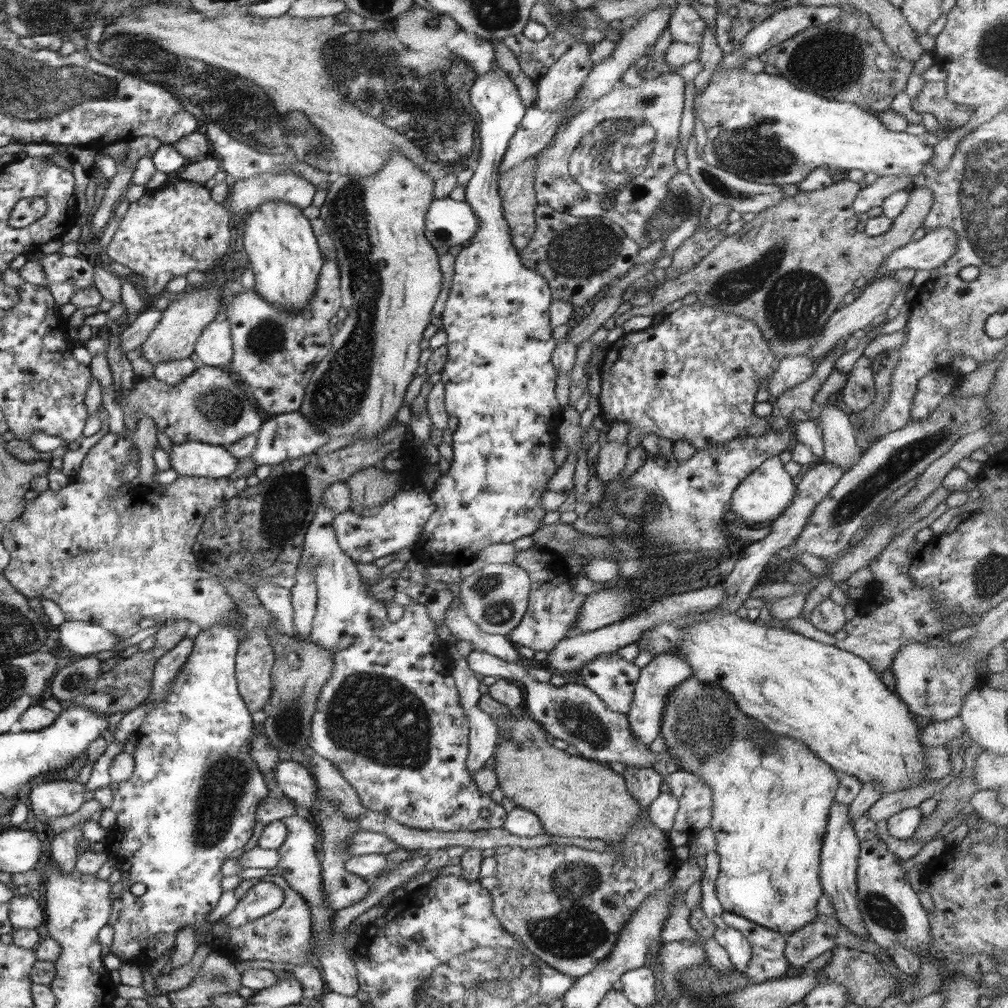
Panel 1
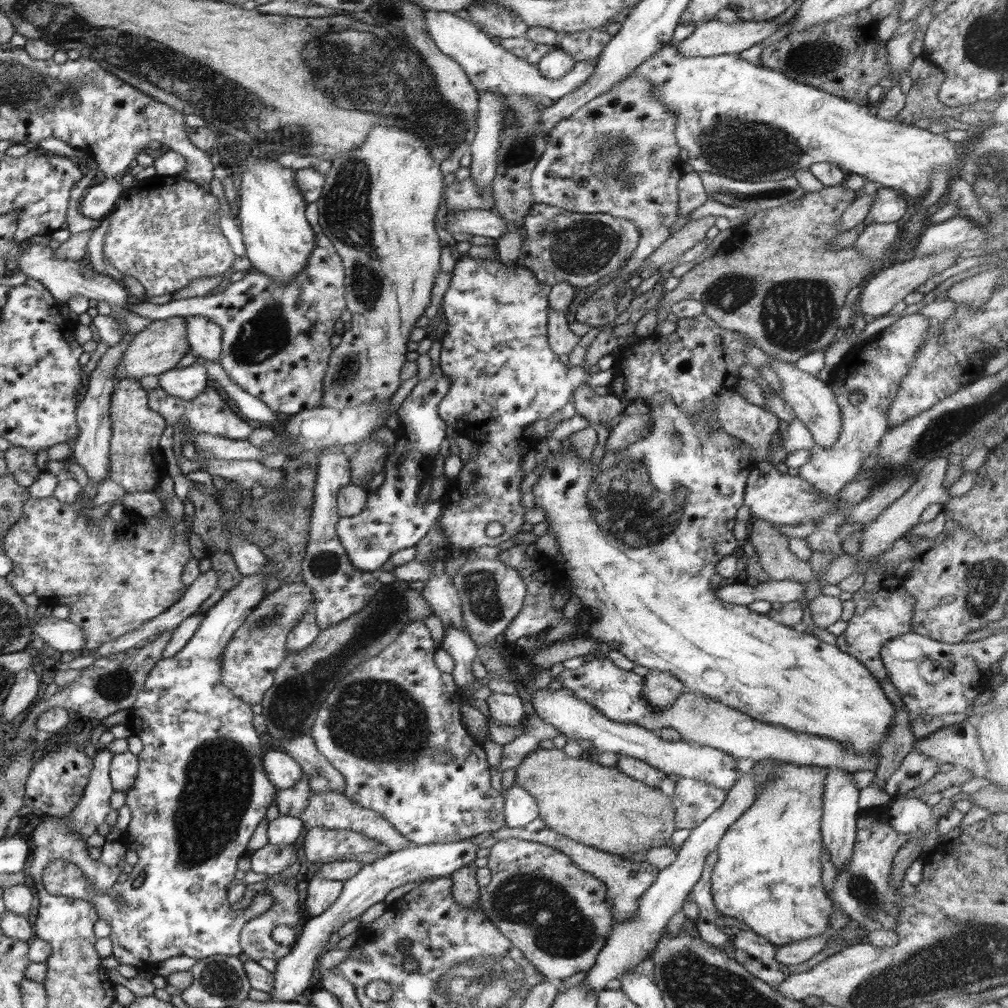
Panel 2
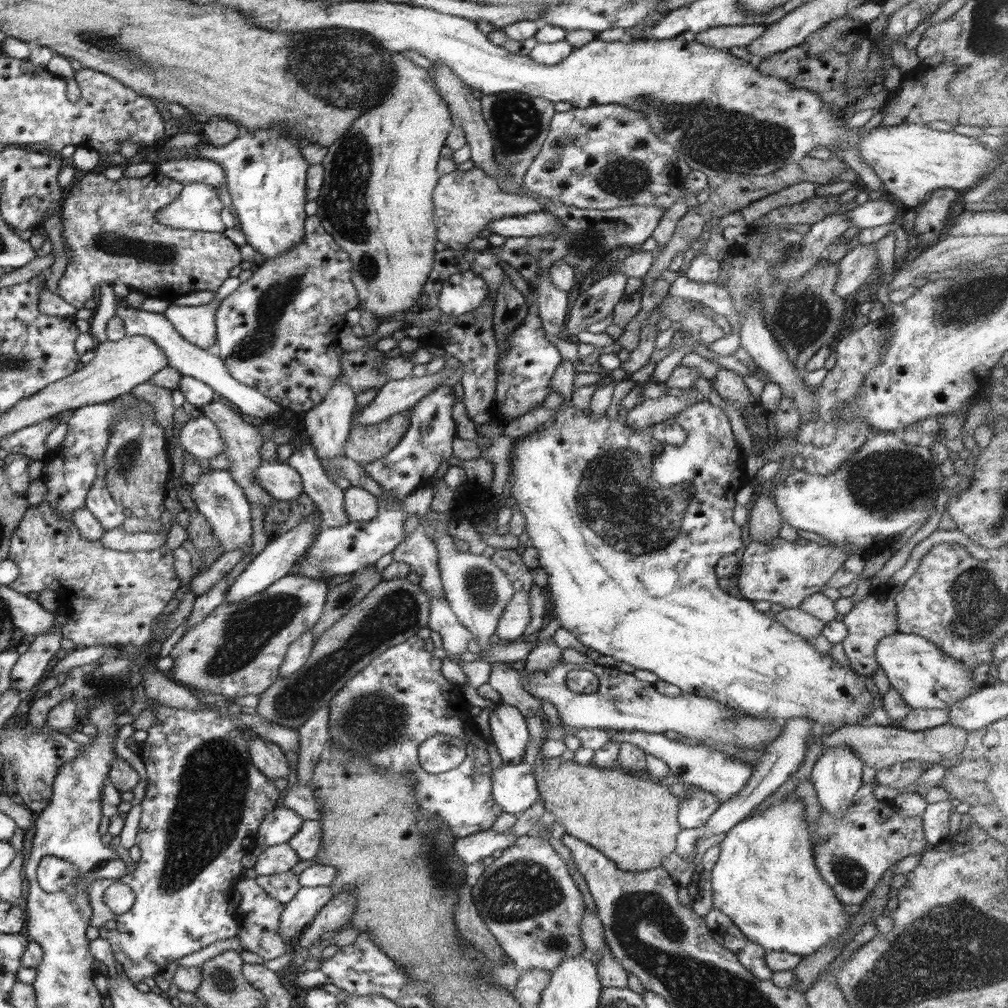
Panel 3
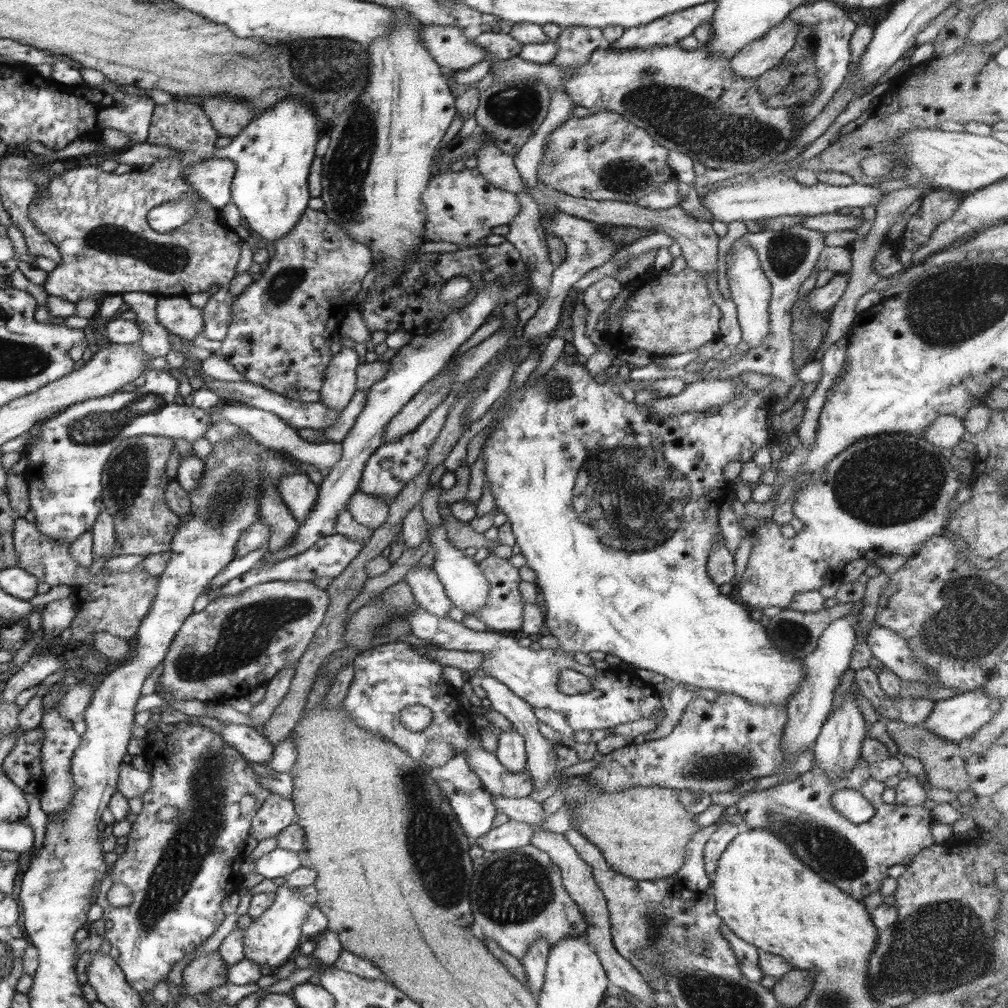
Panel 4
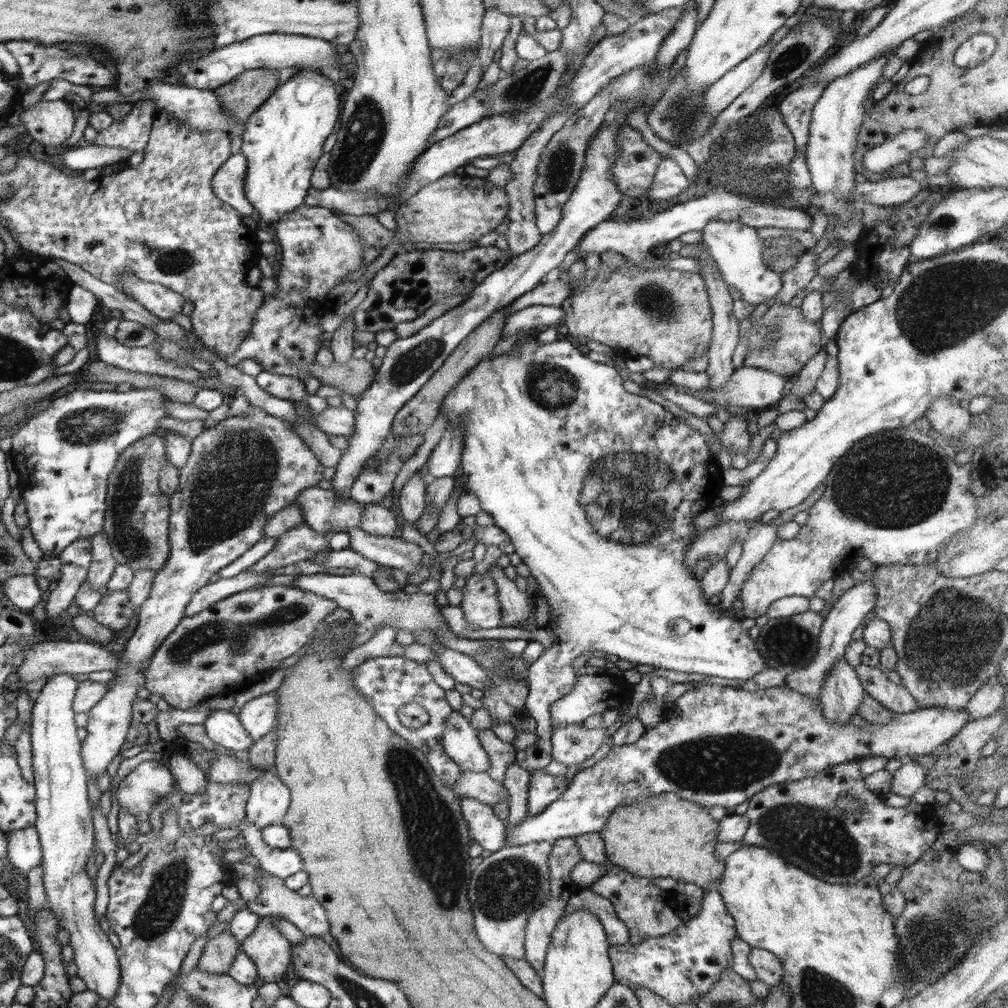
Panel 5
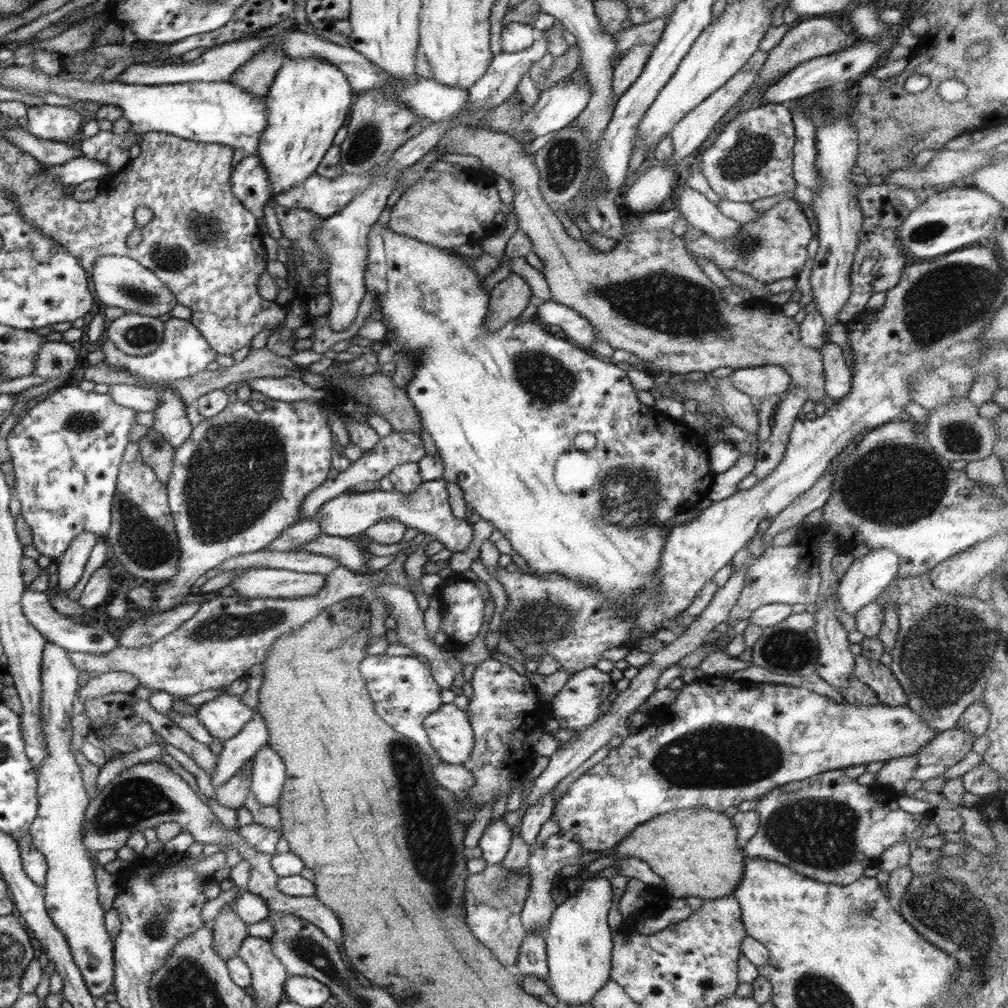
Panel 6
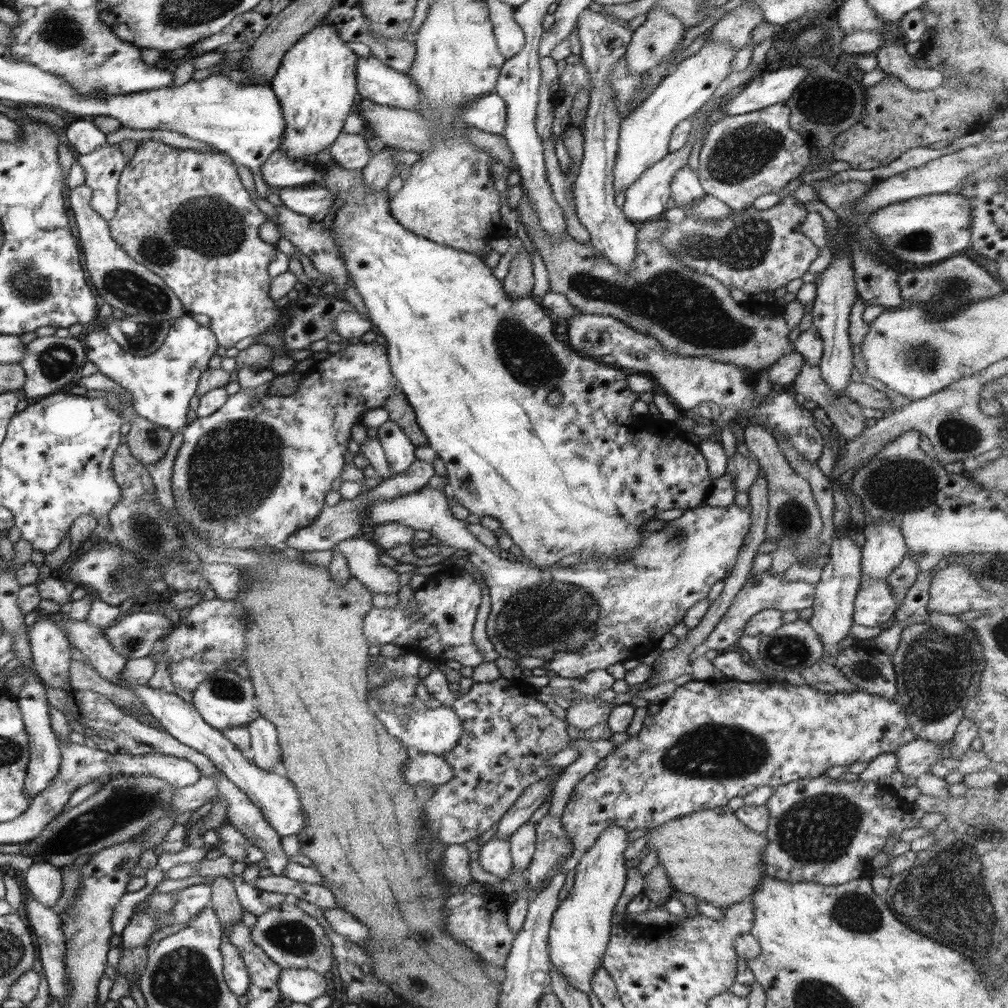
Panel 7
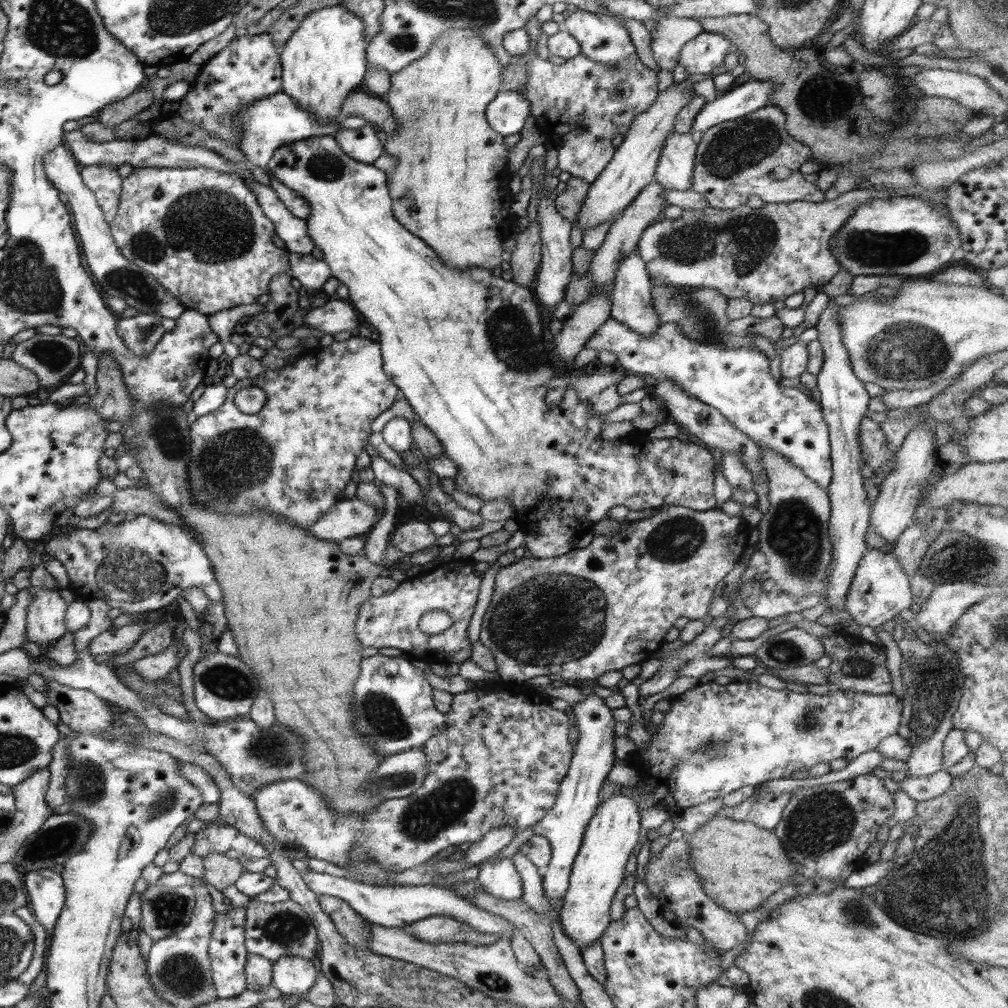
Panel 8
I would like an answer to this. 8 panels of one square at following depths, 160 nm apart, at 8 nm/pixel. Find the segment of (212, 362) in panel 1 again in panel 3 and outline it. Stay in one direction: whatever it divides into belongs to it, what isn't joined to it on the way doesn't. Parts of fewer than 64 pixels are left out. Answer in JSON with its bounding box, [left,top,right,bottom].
[163,276,242,351]

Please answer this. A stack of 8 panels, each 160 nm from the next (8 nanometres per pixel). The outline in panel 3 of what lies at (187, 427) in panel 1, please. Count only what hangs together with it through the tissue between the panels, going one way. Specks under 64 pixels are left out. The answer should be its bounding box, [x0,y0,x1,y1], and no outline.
[198,399,274,510]

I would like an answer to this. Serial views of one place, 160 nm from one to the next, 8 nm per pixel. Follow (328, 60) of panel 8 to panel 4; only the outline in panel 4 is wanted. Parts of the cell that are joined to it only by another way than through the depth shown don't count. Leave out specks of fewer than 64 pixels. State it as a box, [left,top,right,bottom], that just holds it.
[216,98,326,245]

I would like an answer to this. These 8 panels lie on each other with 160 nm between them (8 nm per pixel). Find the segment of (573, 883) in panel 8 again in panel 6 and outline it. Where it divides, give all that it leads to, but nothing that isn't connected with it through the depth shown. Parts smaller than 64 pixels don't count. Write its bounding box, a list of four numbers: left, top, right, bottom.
[543,875,614,1004]

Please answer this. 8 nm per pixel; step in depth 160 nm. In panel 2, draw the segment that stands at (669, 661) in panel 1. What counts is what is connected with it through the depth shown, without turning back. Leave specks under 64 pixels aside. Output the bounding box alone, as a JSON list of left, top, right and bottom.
[642,670,692,712]

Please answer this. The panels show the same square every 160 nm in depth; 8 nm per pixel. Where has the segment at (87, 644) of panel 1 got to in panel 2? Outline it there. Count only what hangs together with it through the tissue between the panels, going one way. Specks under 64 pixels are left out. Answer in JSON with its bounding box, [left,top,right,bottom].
[34,614,86,653]

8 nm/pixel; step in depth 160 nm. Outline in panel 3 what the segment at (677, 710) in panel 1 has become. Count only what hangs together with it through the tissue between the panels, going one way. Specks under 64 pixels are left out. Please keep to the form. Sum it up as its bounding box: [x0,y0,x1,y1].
[711,793,851,958]

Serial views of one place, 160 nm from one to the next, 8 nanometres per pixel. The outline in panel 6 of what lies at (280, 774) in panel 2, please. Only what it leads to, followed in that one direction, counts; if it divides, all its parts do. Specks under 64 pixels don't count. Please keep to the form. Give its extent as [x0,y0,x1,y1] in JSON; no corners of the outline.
[197,688,256,742]

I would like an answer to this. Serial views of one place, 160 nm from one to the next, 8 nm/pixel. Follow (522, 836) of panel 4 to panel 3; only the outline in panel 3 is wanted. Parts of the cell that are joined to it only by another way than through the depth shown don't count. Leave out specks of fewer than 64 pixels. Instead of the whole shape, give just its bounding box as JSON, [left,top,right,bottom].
[451,829,517,871]

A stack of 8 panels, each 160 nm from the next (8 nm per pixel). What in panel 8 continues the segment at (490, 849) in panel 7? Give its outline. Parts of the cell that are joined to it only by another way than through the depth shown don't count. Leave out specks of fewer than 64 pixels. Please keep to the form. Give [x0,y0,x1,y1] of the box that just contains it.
[478,856,521,900]

